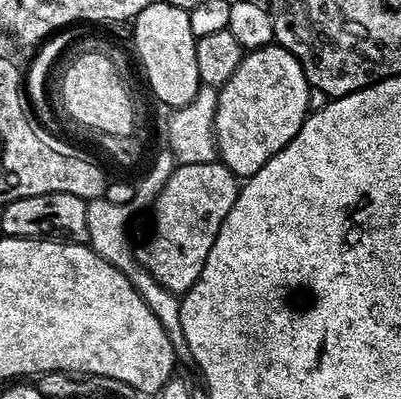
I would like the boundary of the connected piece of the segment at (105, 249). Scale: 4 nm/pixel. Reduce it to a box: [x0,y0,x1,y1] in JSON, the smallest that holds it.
[86,197,191,363]

